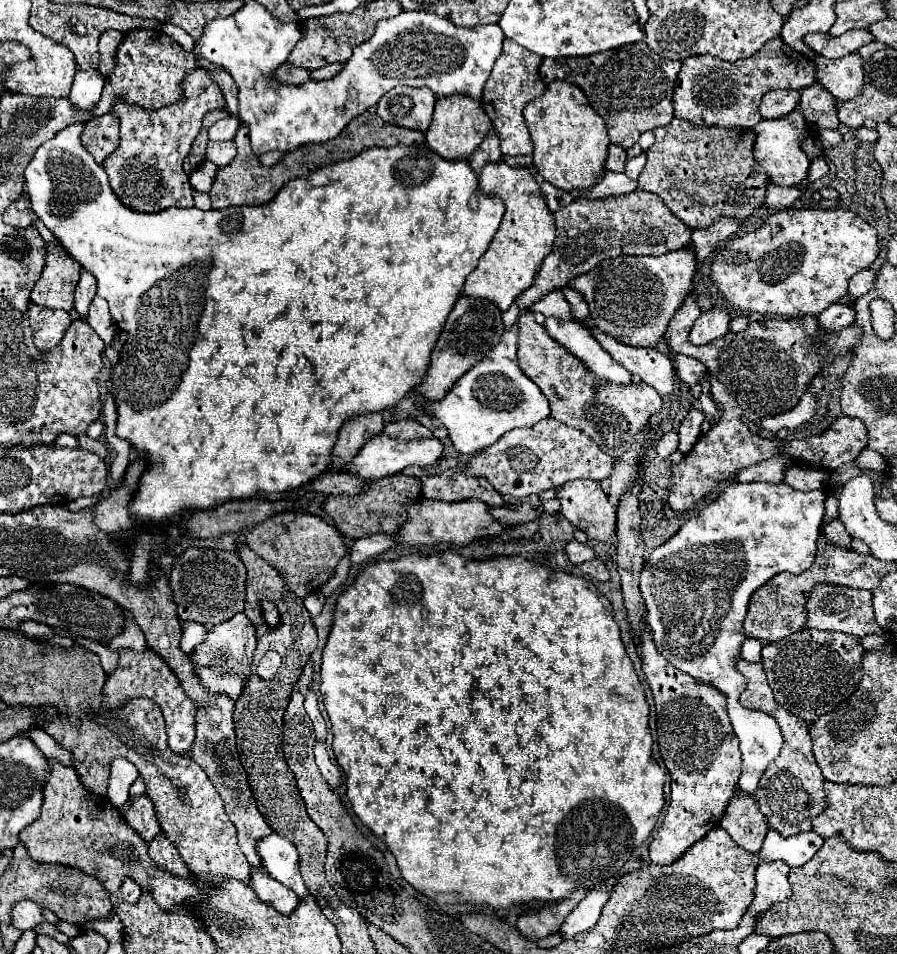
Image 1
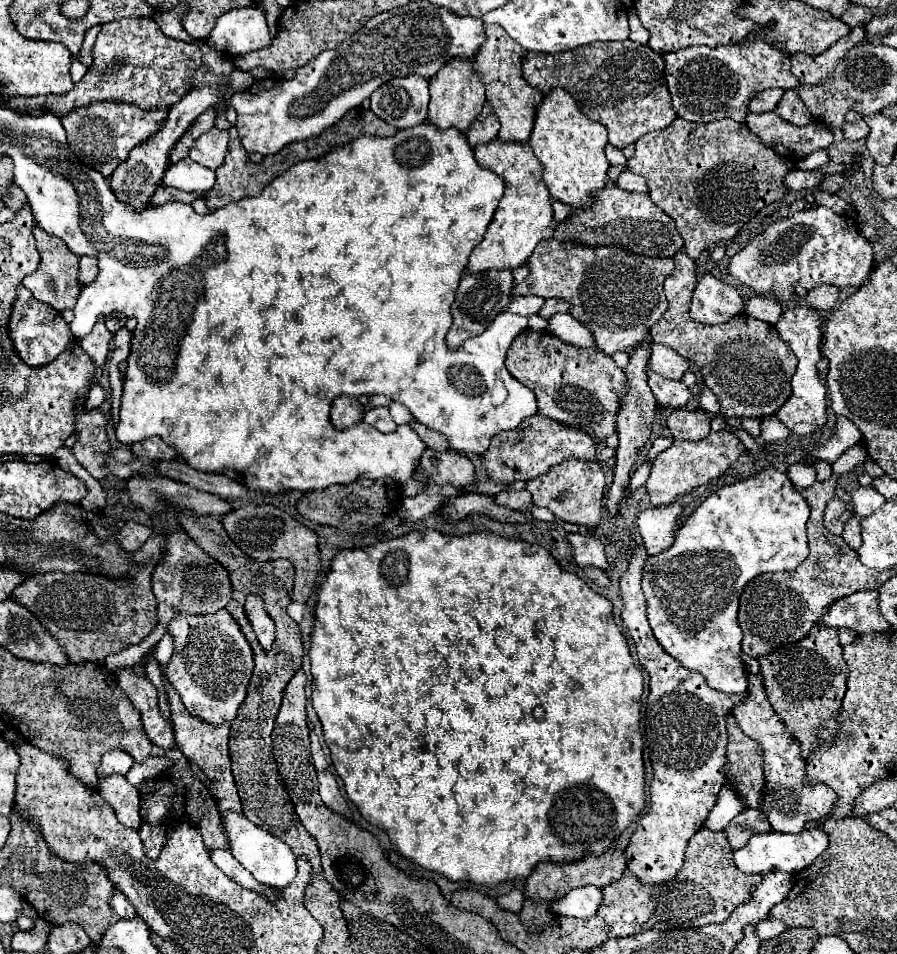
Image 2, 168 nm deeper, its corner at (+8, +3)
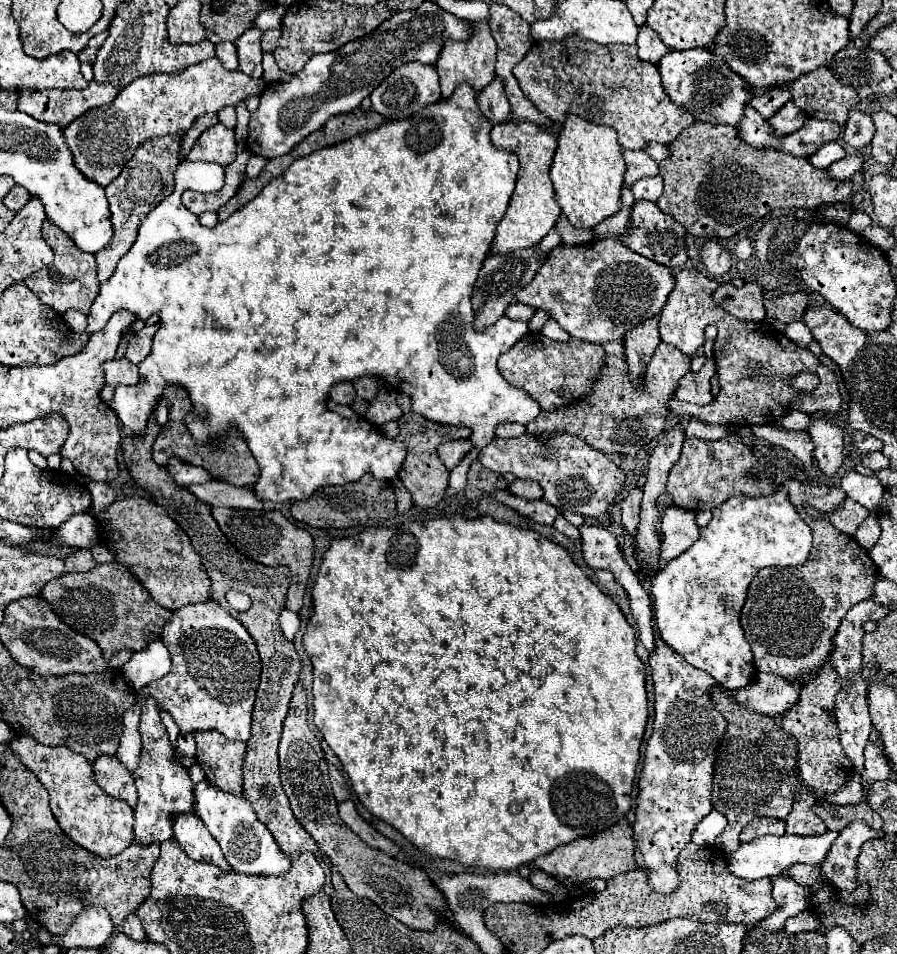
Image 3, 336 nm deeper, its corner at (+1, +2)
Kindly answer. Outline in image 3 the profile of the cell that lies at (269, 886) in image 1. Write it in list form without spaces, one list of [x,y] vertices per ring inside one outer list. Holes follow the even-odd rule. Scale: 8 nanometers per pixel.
[[[183,813],[175,817],[173,825],[173,837],[187,849],[187,855],[195,861],[207,861],[217,865],[221,871],[231,871],[231,865],[223,857],[223,851],[215,837],[203,827],[199,817],[193,817],[193,813]]]

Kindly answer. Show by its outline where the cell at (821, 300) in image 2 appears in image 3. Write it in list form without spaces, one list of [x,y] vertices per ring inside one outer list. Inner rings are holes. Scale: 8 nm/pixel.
[[[799,291],[799,293],[789,293],[783,297],[777,297],[773,301],[765,299],[765,309],[767,309],[767,317],[775,317],[783,323],[791,323],[791,321],[799,321],[799,317],[803,317],[809,303],[811,303],[811,295]]]

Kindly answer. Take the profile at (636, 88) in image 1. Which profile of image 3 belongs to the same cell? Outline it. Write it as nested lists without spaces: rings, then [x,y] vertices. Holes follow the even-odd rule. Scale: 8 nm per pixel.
[[[571,37],[571,41],[537,41],[513,69],[523,93],[555,123],[563,123],[565,113],[575,113],[595,125],[609,125],[617,131],[619,145],[625,149],[643,149],[647,143],[657,141],[661,145],[671,143],[685,127],[693,125],[695,119],[677,107],[663,89],[659,67],[651,61],[643,61],[637,55],[637,45],[599,45]]]

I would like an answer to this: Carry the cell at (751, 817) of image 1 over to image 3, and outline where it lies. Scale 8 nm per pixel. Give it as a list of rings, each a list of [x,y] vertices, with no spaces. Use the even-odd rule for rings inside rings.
[[[757,817],[743,829],[741,843],[749,843],[763,835],[783,835],[783,833],[785,833],[785,821],[771,817]]]

